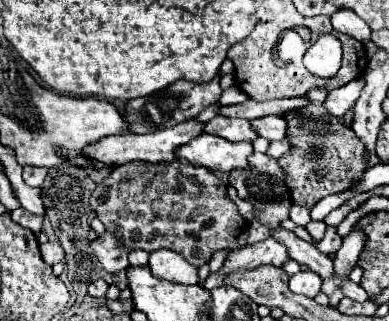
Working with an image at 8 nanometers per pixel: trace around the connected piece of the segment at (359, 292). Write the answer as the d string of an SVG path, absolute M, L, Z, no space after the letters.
M346 279L346 283L342 283L342 293L354 301L366 301L368 299L368 293L354 281Z

